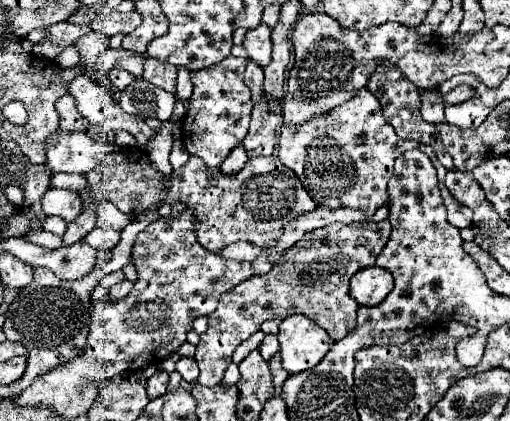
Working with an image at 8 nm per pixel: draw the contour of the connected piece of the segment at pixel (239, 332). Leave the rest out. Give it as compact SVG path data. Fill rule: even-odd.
M352 222L330 224L320 230L310 230L292 250L280 256L280 262L262 276L252 276L230 292L220 296L218 308L210 314L208 330L200 334L196 348L196 362L200 366L198 384L216 386L224 378L232 362L234 348L260 330L264 320L282 320L290 314L304 314L322 326L332 340L342 340L356 330L358 302L348 294L350 278L368 266L374 266L376 256L382 252L390 236L390 222Z

